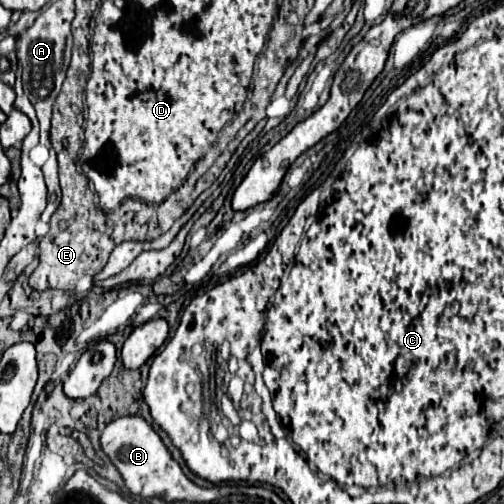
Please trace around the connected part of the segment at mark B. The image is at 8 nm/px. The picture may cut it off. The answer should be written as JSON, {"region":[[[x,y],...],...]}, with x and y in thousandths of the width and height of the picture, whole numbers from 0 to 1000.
{"region":[[[234,827],[210,843],[210,851],[198,863],[198,887],[214,903],[214,911],[226,919],[234,938],[246,950],[246,962],[266,978],[282,986],[321,986],[329,994],[385,994],[385,998],[413,998],[437,986],[448,986],[456,978],[476,978],[488,962],[425,962],[425,966],[393,966],[381,958],[357,931],[357,923],[341,911],[341,903],[329,895],[329,883],[313,867],[313,859],[302,851],[302,843],[274,827]]]}

